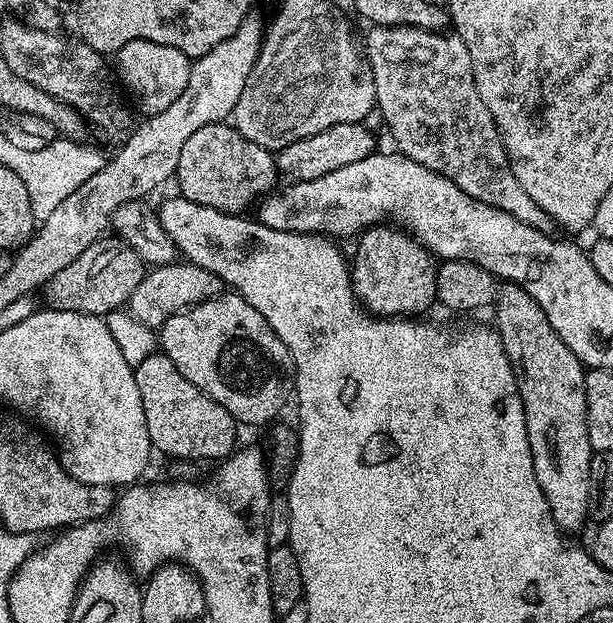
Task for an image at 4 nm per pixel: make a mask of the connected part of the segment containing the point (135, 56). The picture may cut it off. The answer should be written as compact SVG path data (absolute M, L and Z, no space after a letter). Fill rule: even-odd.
M131 40L131 44L117 51L115 61L117 61L116 77L117 74L121 77L121 82L129 89L134 104L145 116L159 114L174 104L187 85L191 63L191 59L183 52L147 40Z

